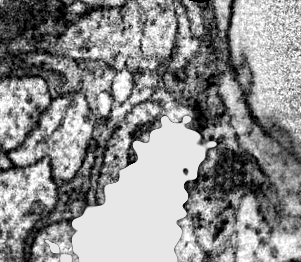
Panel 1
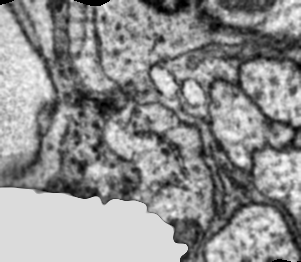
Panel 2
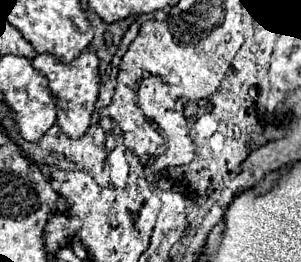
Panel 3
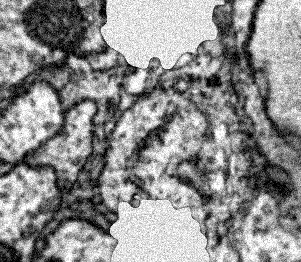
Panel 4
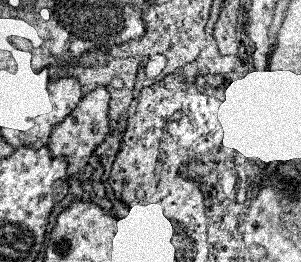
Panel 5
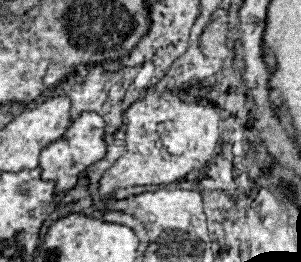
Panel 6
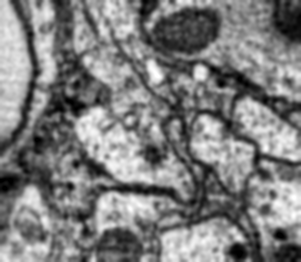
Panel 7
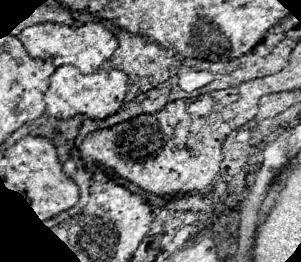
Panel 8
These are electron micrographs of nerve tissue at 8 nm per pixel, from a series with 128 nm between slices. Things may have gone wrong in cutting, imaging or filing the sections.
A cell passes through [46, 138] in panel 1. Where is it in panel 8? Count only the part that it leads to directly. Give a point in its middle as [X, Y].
[98, 96]

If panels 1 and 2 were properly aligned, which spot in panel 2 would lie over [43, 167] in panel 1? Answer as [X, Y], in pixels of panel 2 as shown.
[262, 151]

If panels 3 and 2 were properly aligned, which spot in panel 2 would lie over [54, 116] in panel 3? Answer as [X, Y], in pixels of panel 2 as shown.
[240, 92]

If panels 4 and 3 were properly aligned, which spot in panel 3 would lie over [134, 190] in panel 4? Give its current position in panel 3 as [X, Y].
[155, 70]

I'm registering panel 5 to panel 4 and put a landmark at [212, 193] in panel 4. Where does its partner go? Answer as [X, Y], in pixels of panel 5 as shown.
[217, 186]

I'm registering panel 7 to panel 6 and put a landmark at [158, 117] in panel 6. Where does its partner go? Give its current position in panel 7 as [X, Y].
[139, 116]

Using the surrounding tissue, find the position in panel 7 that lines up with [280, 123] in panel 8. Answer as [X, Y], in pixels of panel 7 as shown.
[66, 41]

